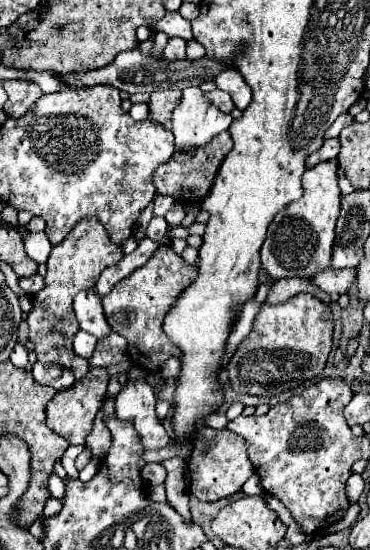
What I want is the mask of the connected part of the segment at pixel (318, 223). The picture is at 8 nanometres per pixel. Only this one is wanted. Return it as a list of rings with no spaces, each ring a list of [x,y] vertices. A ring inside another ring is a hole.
[[[334,160],[308,168],[302,176],[304,196],[284,210],[280,210],[268,226],[268,236],[262,246],[262,268],[274,278],[310,278],[318,270],[330,266],[334,224],[340,214],[340,188],[338,188],[338,164]]]

